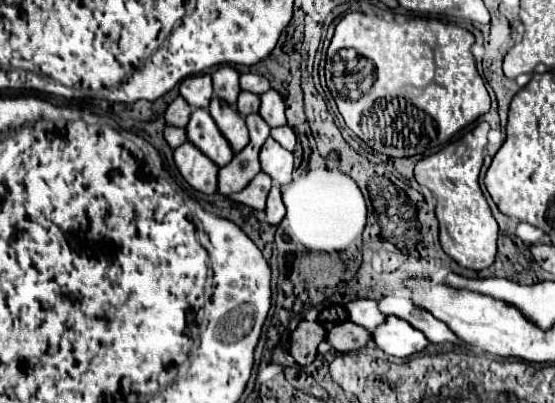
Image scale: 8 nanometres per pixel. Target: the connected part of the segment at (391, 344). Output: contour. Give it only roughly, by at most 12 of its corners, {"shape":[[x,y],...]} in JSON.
{"shape":[[400,317],[372,331],[378,349],[410,357],[434,345]]}

